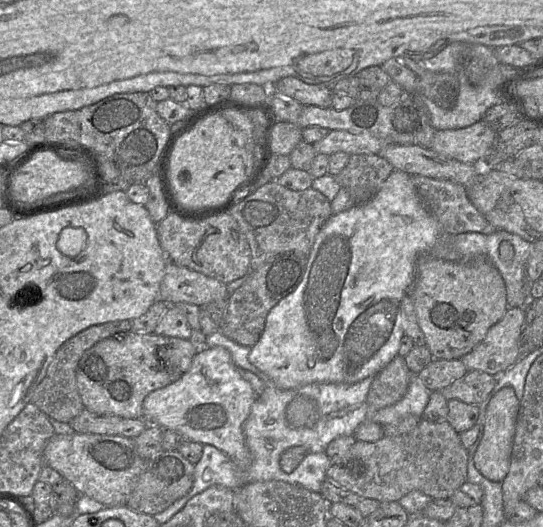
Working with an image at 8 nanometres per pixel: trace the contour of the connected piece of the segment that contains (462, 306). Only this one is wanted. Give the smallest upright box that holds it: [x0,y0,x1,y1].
[408,252,508,359]

